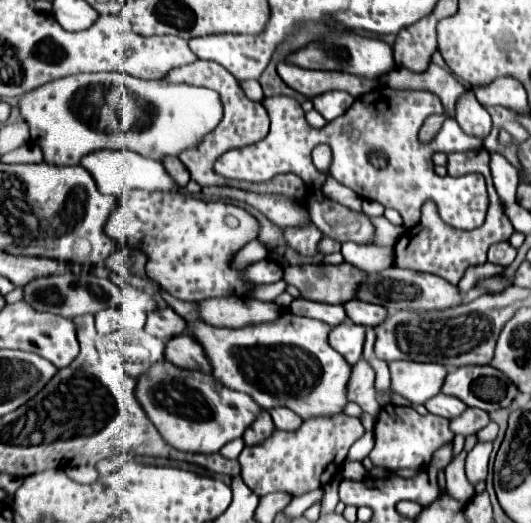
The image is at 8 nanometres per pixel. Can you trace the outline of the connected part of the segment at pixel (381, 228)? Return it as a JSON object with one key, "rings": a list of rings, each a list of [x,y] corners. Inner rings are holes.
{"rings":[[[384,216],[380,218],[370,218],[374,228],[376,228],[376,240],[374,244],[378,246],[394,246],[398,242],[398,238],[406,232],[402,226],[394,226],[392,222],[388,222]]]}

